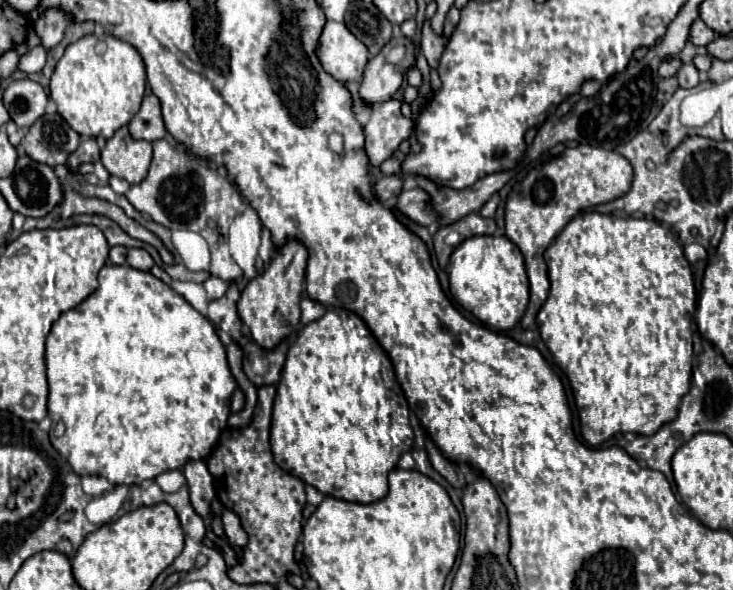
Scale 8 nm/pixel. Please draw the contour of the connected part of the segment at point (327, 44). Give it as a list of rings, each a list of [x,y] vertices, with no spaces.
[[[328,21],[324,25],[318,57],[324,71],[340,83],[360,83],[364,67],[368,63],[366,45],[360,39],[354,39],[354,35],[344,23],[336,21]]]

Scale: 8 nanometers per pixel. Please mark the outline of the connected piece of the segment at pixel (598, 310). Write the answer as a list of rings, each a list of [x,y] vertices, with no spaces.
[[[584,211],[578,213],[564,231],[556,237],[556,241],[546,249],[544,259],[548,263],[548,275],[550,275],[550,293],[542,309],[538,311],[536,323],[540,329],[540,337],[544,339],[546,347],[550,349],[554,363],[566,373],[572,391],[574,401],[580,415],[580,433],[584,441],[588,441],[592,447],[602,445],[606,439],[610,439],[616,433],[640,433],[640,435],[654,435],[662,425],[670,423],[678,415],[678,405],[686,391],[690,389],[690,377],[692,377],[693,333],[692,319],[696,311],[696,289],[692,279],[692,269],[688,259],[684,257],[682,245],[676,237],[676,233],[666,227],[660,227],[656,220],[646,218],[636,219],[630,216],[616,217],[612,214],[596,213],[596,211]]]

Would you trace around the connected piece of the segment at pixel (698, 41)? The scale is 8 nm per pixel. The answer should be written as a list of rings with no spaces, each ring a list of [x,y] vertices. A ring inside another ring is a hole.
[[[696,19],[690,27],[690,41],[696,45],[696,47],[706,47],[708,43],[712,43],[716,39],[716,33],[706,27],[706,23],[702,19]]]

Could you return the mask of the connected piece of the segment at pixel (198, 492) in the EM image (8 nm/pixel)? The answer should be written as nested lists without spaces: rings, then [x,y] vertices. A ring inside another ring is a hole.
[[[190,461],[184,467],[184,477],[190,489],[190,503],[194,511],[202,519],[212,517],[212,501],[214,501],[214,479],[204,461]]]

